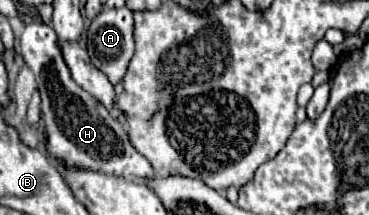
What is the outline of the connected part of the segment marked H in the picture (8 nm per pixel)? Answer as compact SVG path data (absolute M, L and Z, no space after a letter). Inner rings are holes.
M28 23L20 35L20 53L26 65L36 75L36 83L42 95L42 113L46 127L46 151L62 159L66 165L84 167L94 171L104 171L108 175L118 177L134 177L134 179L154 179L156 173L146 157L142 157L128 141L126 129L118 119L98 103L90 93L74 83L70 71L62 59L58 47L56 31L42 23Z

